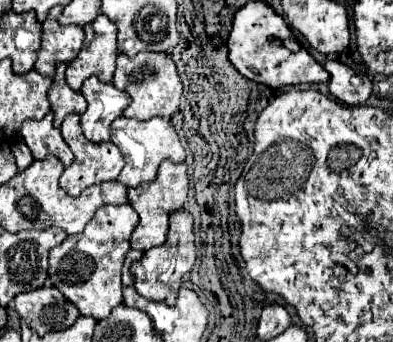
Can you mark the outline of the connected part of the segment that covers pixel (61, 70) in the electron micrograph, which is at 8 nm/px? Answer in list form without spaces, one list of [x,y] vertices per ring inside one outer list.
[[[65,63],[57,65],[57,73],[53,77],[53,85],[51,85],[49,93],[47,93],[47,99],[51,103],[51,111],[55,115],[53,127],[61,127],[65,115],[69,115],[69,113],[81,115],[87,109],[85,97],[79,91],[73,91],[67,85],[67,81],[65,81],[65,69],[67,69]]]

